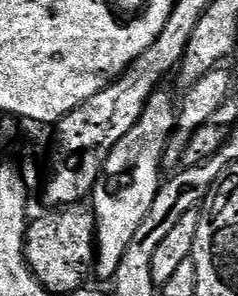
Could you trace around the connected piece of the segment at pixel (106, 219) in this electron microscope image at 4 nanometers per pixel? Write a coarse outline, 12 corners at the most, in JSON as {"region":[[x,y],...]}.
{"region":[[157,91],[90,194],[95,276],[115,278],[162,184],[177,98]]}

